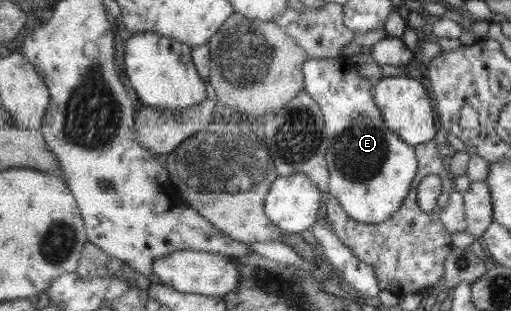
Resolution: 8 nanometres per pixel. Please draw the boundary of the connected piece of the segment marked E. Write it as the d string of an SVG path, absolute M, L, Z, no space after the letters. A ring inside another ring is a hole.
M347 58L308 59L304 66L304 76L306 91L322 107L326 118L326 133L330 141L326 154L330 167L330 193L339 199L349 216L359 222L388 221L406 201L407 195L413 188L414 178L418 176L419 163L415 147L407 144L391 128L385 126L382 110L375 102L375 80L361 76Z

